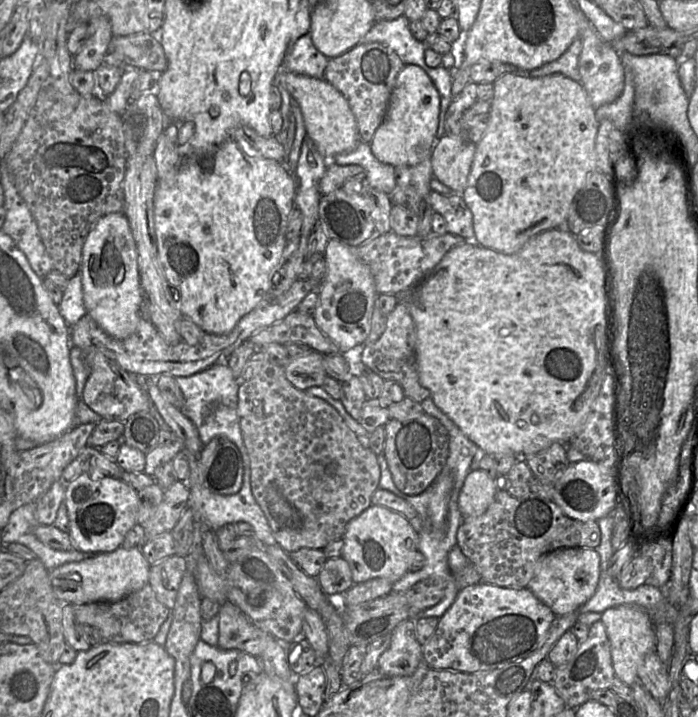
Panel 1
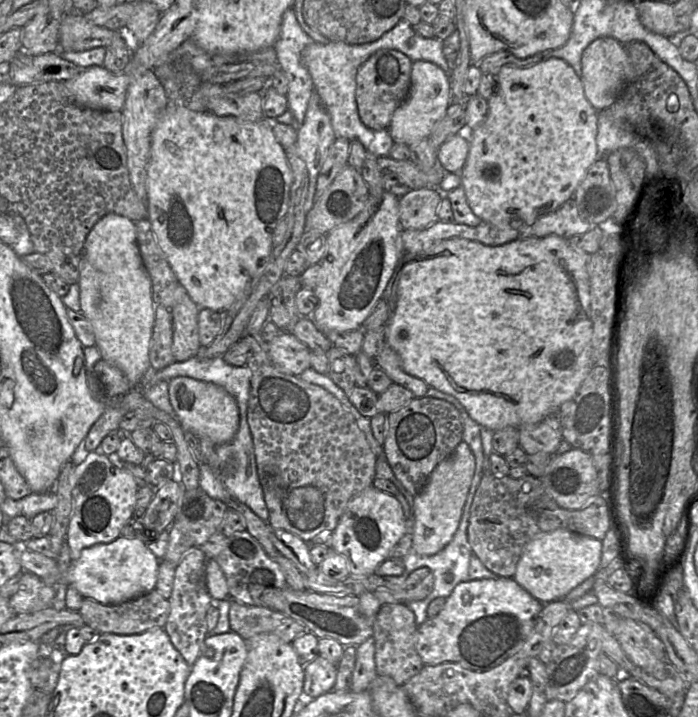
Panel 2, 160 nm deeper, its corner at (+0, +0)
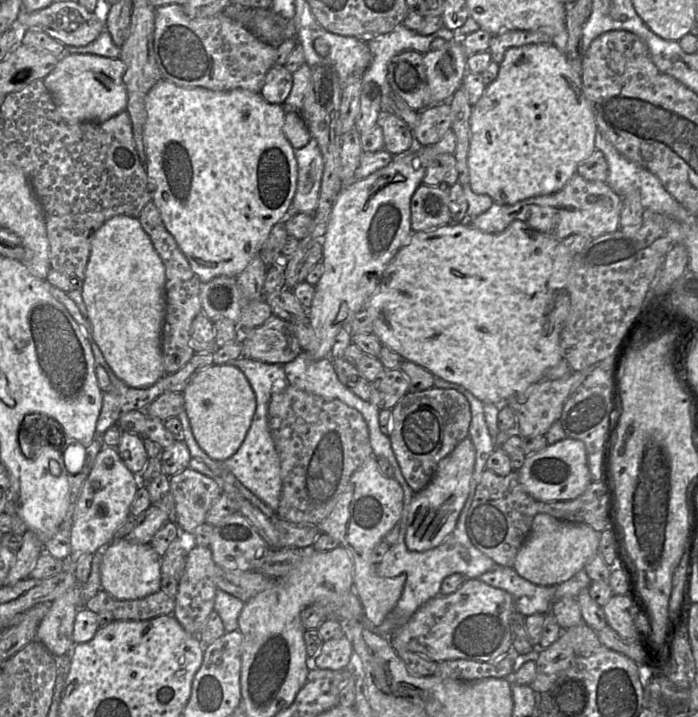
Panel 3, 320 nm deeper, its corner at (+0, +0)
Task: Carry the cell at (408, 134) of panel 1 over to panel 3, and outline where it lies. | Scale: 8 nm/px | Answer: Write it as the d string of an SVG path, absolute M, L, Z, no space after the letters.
M455 33L455 39L445 42L438 50L430 50L424 54L432 105L449 102L462 86L467 73L467 56L461 44L462 38Z

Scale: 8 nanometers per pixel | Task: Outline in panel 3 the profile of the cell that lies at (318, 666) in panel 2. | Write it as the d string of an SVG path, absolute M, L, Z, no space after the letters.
M343 635L340 638L323 641L318 654L311 659L310 664L319 669L345 669L353 652L352 643Z

